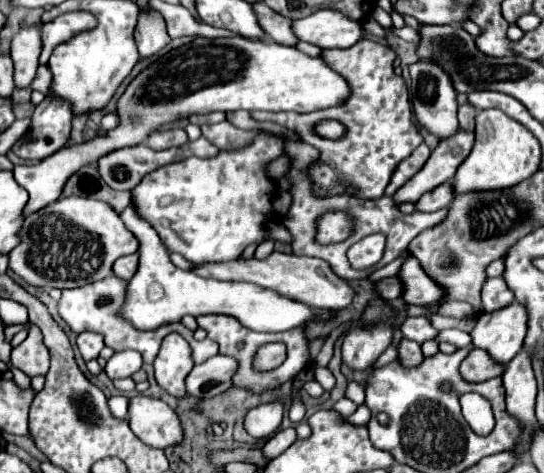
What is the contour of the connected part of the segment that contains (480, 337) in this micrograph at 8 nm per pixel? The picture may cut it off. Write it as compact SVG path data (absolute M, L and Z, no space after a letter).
M511 303L505 309L493 313L481 313L477 325L471 331L471 343L493 357L493 361L507 365L513 355L521 351L527 331L527 313L519 303Z

